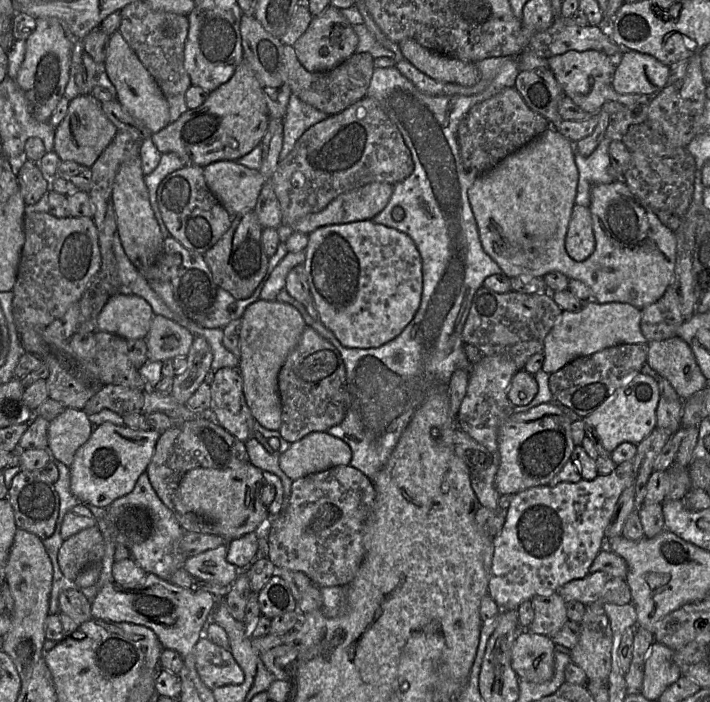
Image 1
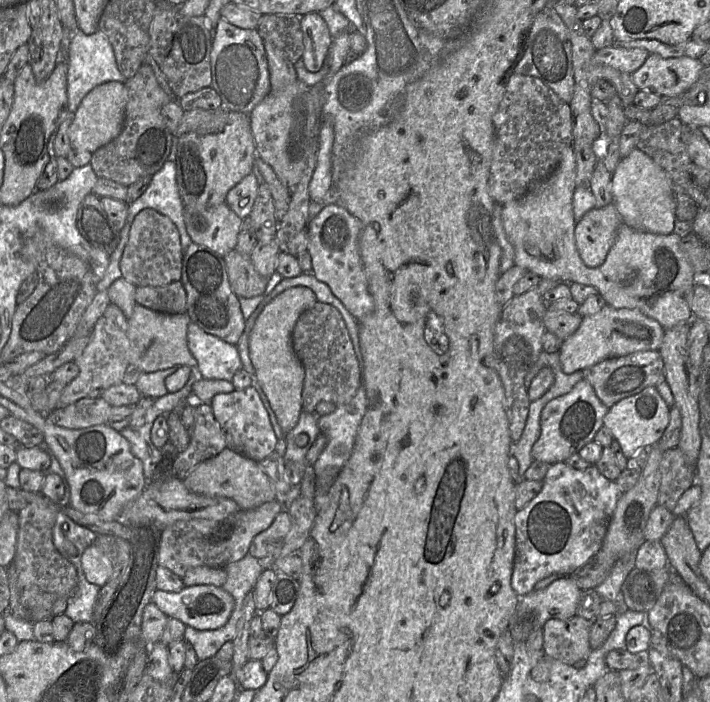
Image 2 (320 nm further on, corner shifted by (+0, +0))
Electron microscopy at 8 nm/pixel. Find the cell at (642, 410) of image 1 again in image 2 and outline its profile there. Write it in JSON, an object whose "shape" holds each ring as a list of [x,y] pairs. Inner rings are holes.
{"shape":[[[655,386],[647,387],[635,395],[620,400],[609,408],[603,418],[604,427],[610,431],[613,439],[618,441],[621,451],[627,459],[643,448],[656,445],[668,423],[669,407]]]}

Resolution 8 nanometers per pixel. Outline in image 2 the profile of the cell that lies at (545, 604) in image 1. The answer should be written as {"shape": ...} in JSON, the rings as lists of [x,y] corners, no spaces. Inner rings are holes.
{"shape":[[[577,615],[567,620],[549,619],[542,628],[544,654],[571,666],[579,660],[587,660],[592,650],[589,641],[591,625],[592,620]]]}

